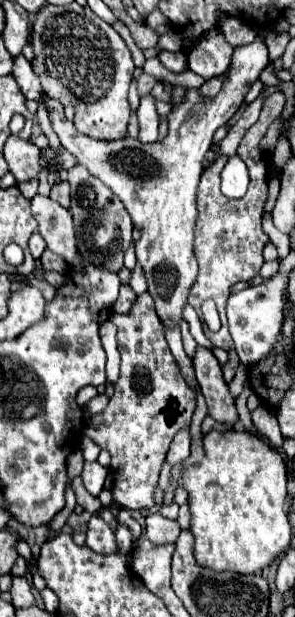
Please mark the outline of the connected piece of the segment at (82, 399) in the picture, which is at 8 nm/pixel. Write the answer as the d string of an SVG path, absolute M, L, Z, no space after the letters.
M88 385L82 388L78 392L76 402L77 404L79 404L79 406L85 407L87 403L89 402L89 400L94 398L96 395L98 395L97 388L95 386Z

